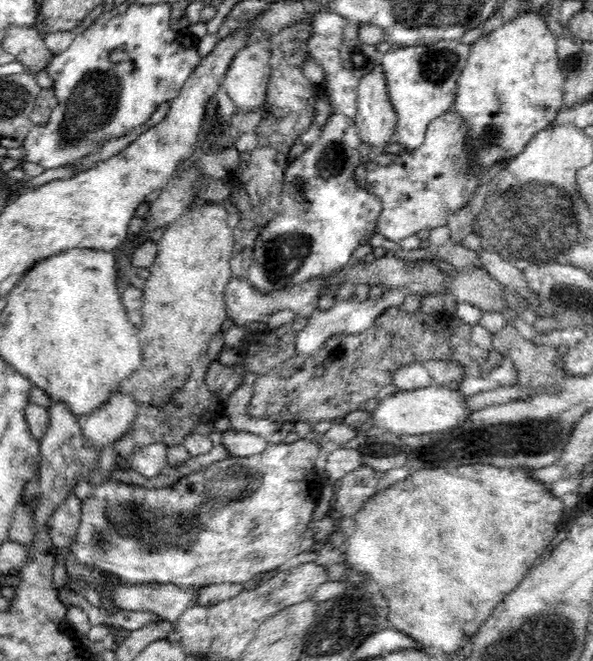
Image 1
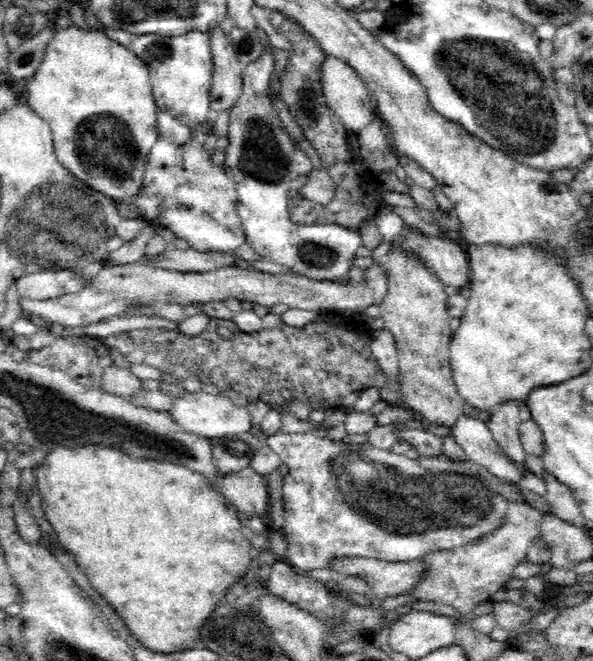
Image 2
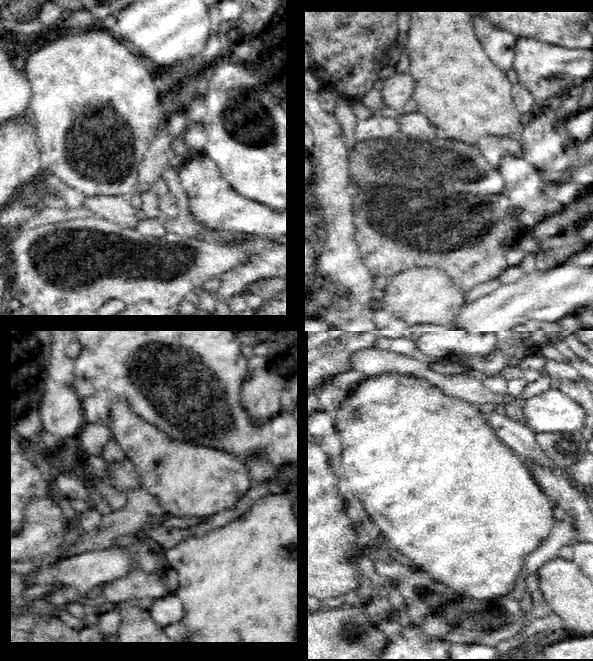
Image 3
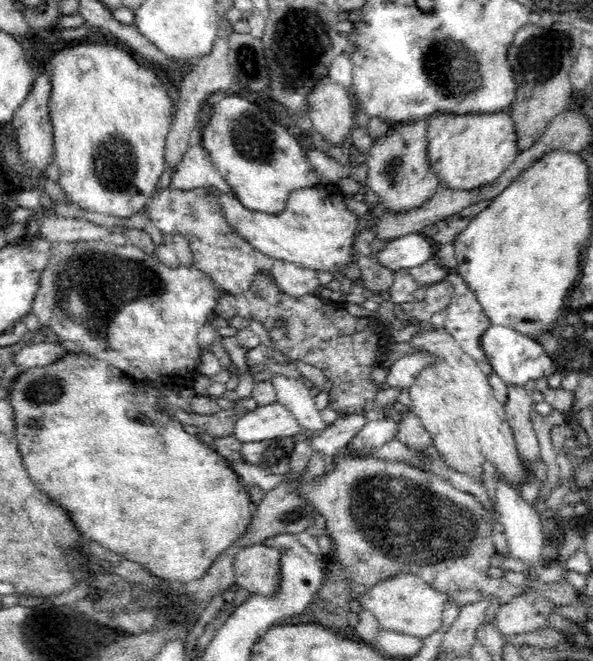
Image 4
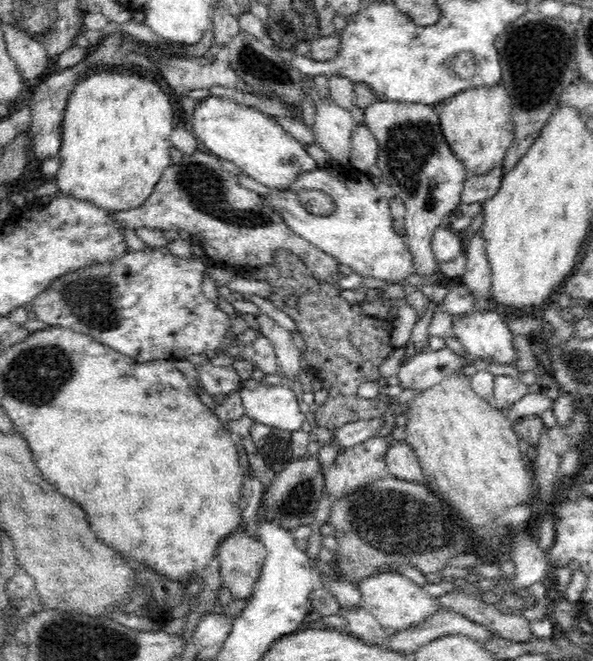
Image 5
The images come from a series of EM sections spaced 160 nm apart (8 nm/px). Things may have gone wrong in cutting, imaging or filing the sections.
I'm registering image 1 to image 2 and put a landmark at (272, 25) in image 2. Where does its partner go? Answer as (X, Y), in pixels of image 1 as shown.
(323, 31)

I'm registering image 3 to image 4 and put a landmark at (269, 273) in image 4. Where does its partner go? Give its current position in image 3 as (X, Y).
(265, 247)

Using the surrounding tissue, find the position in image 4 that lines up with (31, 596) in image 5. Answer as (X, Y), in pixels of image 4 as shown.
(19, 590)

